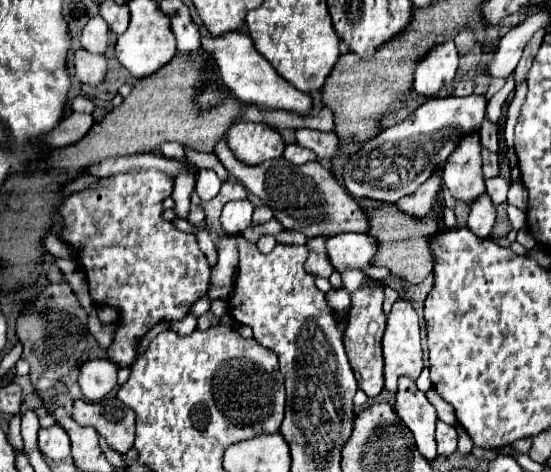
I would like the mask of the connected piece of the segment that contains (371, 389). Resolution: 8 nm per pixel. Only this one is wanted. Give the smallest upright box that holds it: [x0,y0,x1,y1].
[343,288,387,398]

